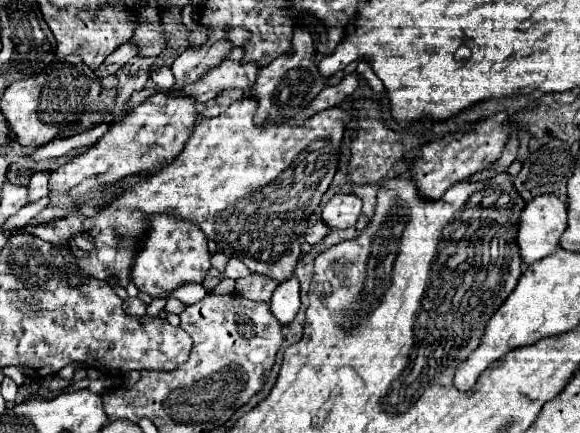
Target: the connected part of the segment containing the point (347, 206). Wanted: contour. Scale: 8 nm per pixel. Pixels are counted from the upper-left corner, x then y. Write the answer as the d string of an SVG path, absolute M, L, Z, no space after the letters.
M337 193L323 207L321 219L333 229L347 229L361 215L361 199L355 193Z

